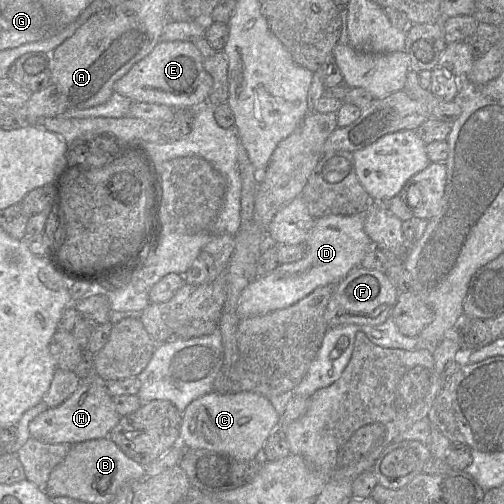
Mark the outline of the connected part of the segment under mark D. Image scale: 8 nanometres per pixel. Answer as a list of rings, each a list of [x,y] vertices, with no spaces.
[[[362,213],[350,216],[329,215],[317,218],[307,235],[304,245],[306,254],[302,259],[293,263],[280,264],[269,274],[254,278],[248,284],[237,302],[236,313],[239,318],[266,314],[287,308],[309,295],[318,287],[336,285],[350,271],[360,266],[366,253],[375,246],[364,230],[364,214]]]

